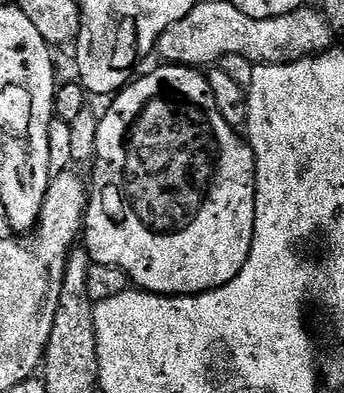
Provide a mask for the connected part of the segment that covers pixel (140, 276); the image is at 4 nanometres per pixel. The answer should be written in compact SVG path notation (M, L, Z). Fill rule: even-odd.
M160 65L160 68L158 68L157 71L152 71L149 73L149 75L142 76L141 79L133 78L131 82L121 87L120 90L116 92L111 102L107 104L106 110L100 116L100 124L98 125L97 129L94 156L94 166L96 165L97 171L96 176L94 176L92 179L92 193L90 192L90 194L87 196L87 210L83 217L82 240L84 239L85 244L83 244L83 246L86 248L89 260L91 260L93 264L101 267L119 268L120 271L125 273L129 280L131 280L131 282L135 284L137 288L139 288L139 290L145 291L150 295L166 295L169 297L175 297L178 295L201 295L203 291L212 291L215 287L225 287L227 283L234 281L234 277L239 271L249 266L250 256L253 254L252 234L254 233L254 217L256 216L256 199L248 199L248 201L240 201L240 199L214 199L214 195L216 195L216 183L218 183L218 179L220 179L219 169L222 169L222 165L218 162L218 154L216 155L216 143L214 140L212 140L211 133L208 132L198 120L196 120L195 113L192 112L186 104L184 104L183 93L176 91L176 86L179 85L180 78L182 78L183 75L186 75L185 68L183 67L177 67L175 65ZM179 235L180 251L178 248L172 247L172 239L178 238Z

